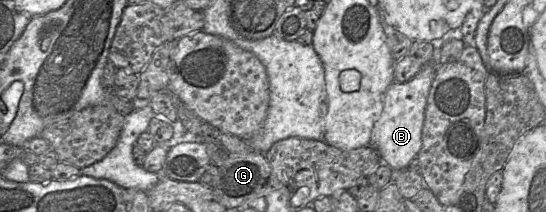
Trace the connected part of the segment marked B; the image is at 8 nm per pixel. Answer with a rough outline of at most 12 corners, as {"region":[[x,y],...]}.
{"region":[[440,66],[393,82],[371,144],[392,170],[421,150],[427,99]]}

